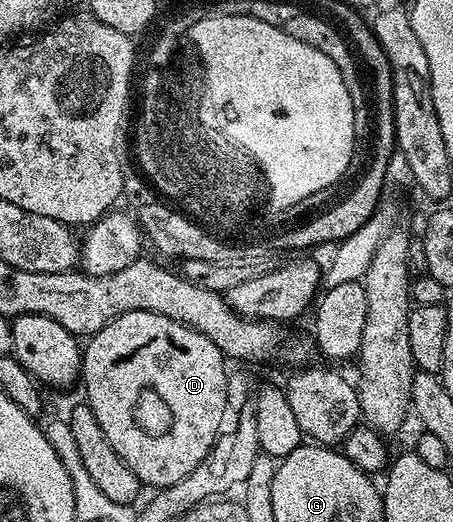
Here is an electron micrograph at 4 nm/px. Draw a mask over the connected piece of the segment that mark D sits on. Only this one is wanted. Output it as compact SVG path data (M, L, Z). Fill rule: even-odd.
M131 311L110 321L102 330L91 336L87 343L82 351L82 384L84 383L84 391L88 394L86 402L90 409L94 409L94 417L98 417L98 425L102 425L102 433L106 433L106 441L110 441L110 445L114 445L114 453L118 453L118 457L122 457L122 461L126 461L126 465L130 465L130 469L134 469L134 473L140 478L141 484L145 488L169 487L182 481L182 477L194 473L194 469L198 469L198 465L204 460L206 453L210 453L210 449L215 445L216 436L222 430L222 409L226 409L229 368L224 367L226 356L218 349L218 345L214 345L214 341L210 341L210 337L206 337L178 321L170 321L170 317L162 317L158 313L146 313L145 311Z

